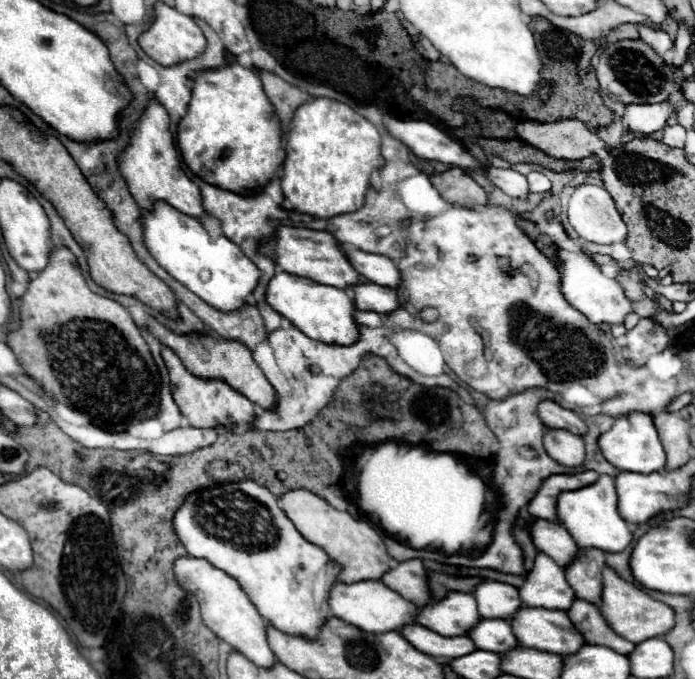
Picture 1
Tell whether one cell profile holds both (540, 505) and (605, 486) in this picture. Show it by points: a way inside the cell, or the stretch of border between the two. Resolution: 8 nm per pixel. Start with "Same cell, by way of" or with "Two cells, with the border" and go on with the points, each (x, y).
Two cells, with the border (559, 522), (559, 517), (557, 516), (559, 496), (563, 492), (575, 491), (585, 488), (586, 485), (594, 484), (594, 481), (597, 481), (600, 475)

